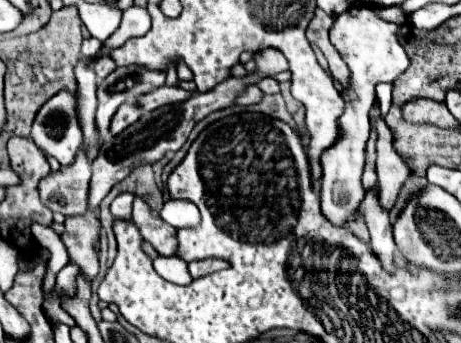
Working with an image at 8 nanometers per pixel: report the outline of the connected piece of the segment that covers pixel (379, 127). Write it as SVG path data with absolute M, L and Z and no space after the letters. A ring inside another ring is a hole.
M377 104L371 108L369 118L377 132L375 150L377 150L377 176L379 176L379 186L381 186L381 204L383 204L383 210L391 212L405 180L409 178L409 166L393 150L391 130L385 124Z

